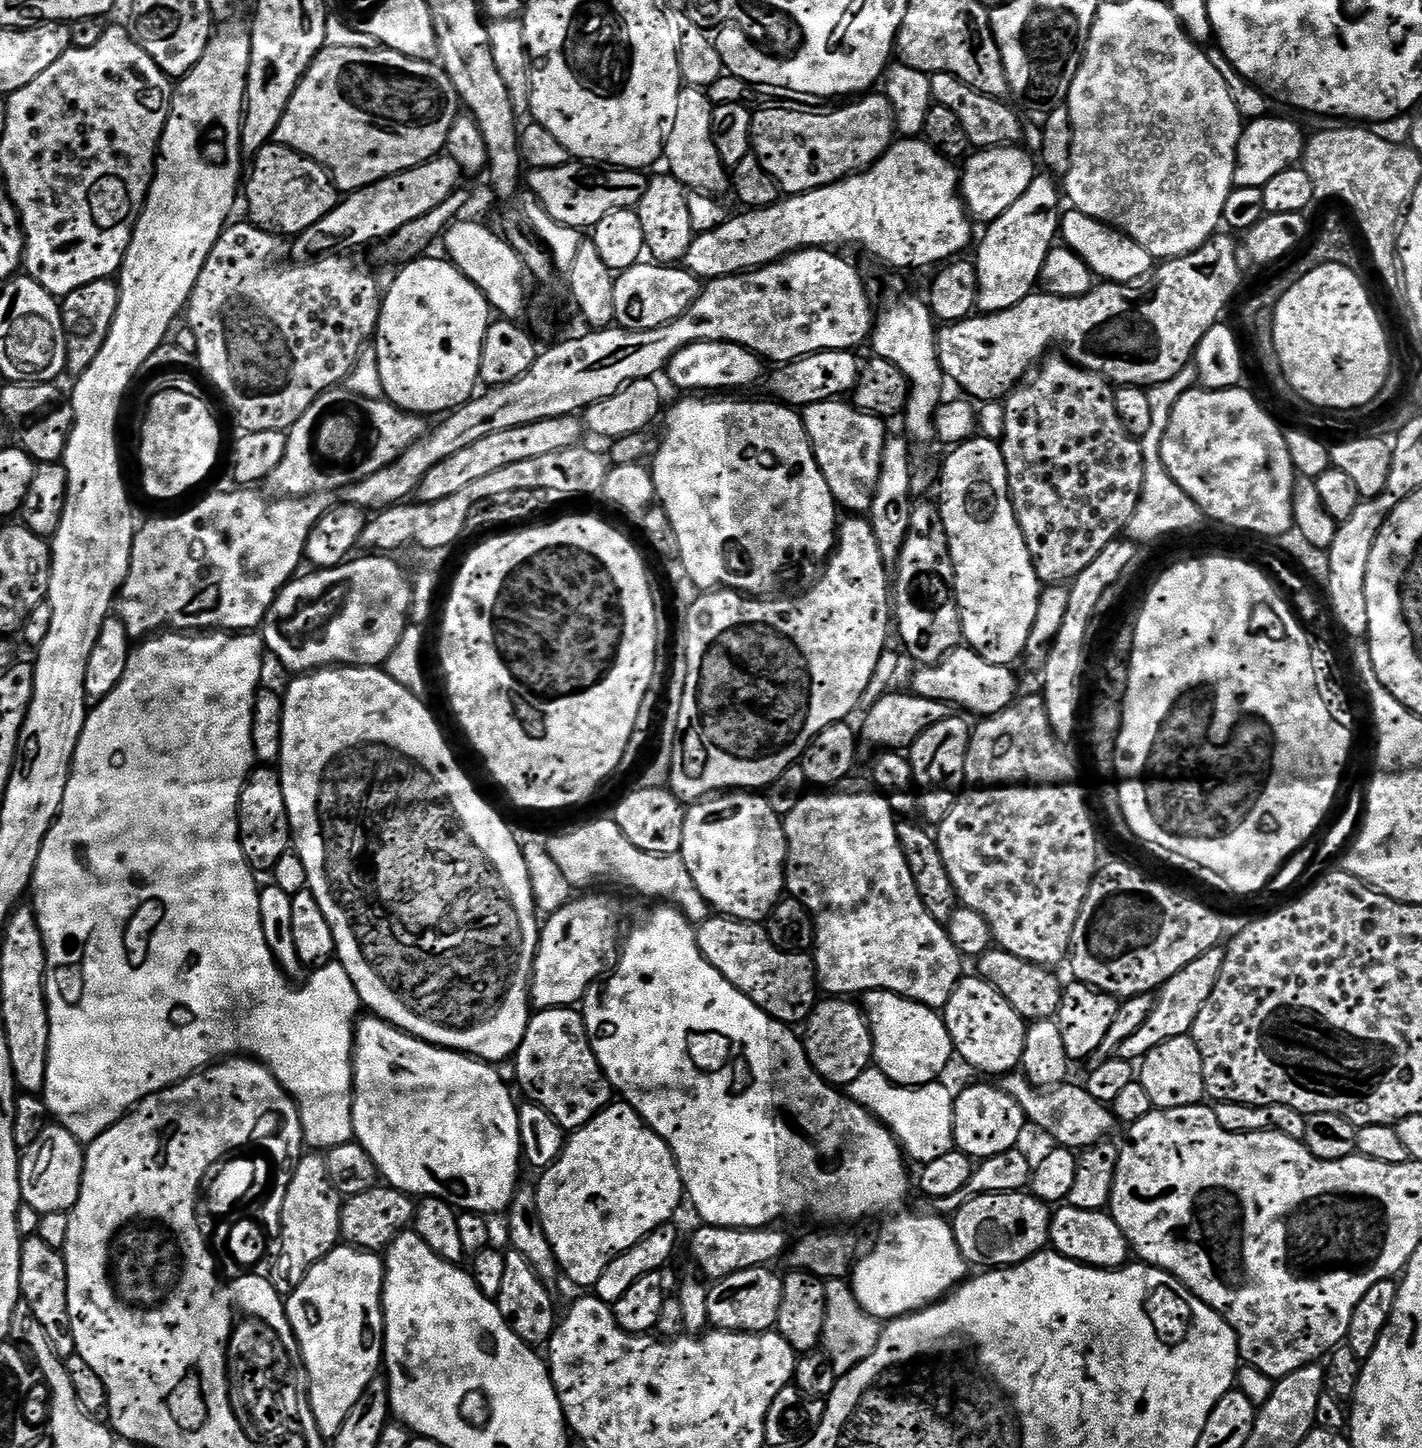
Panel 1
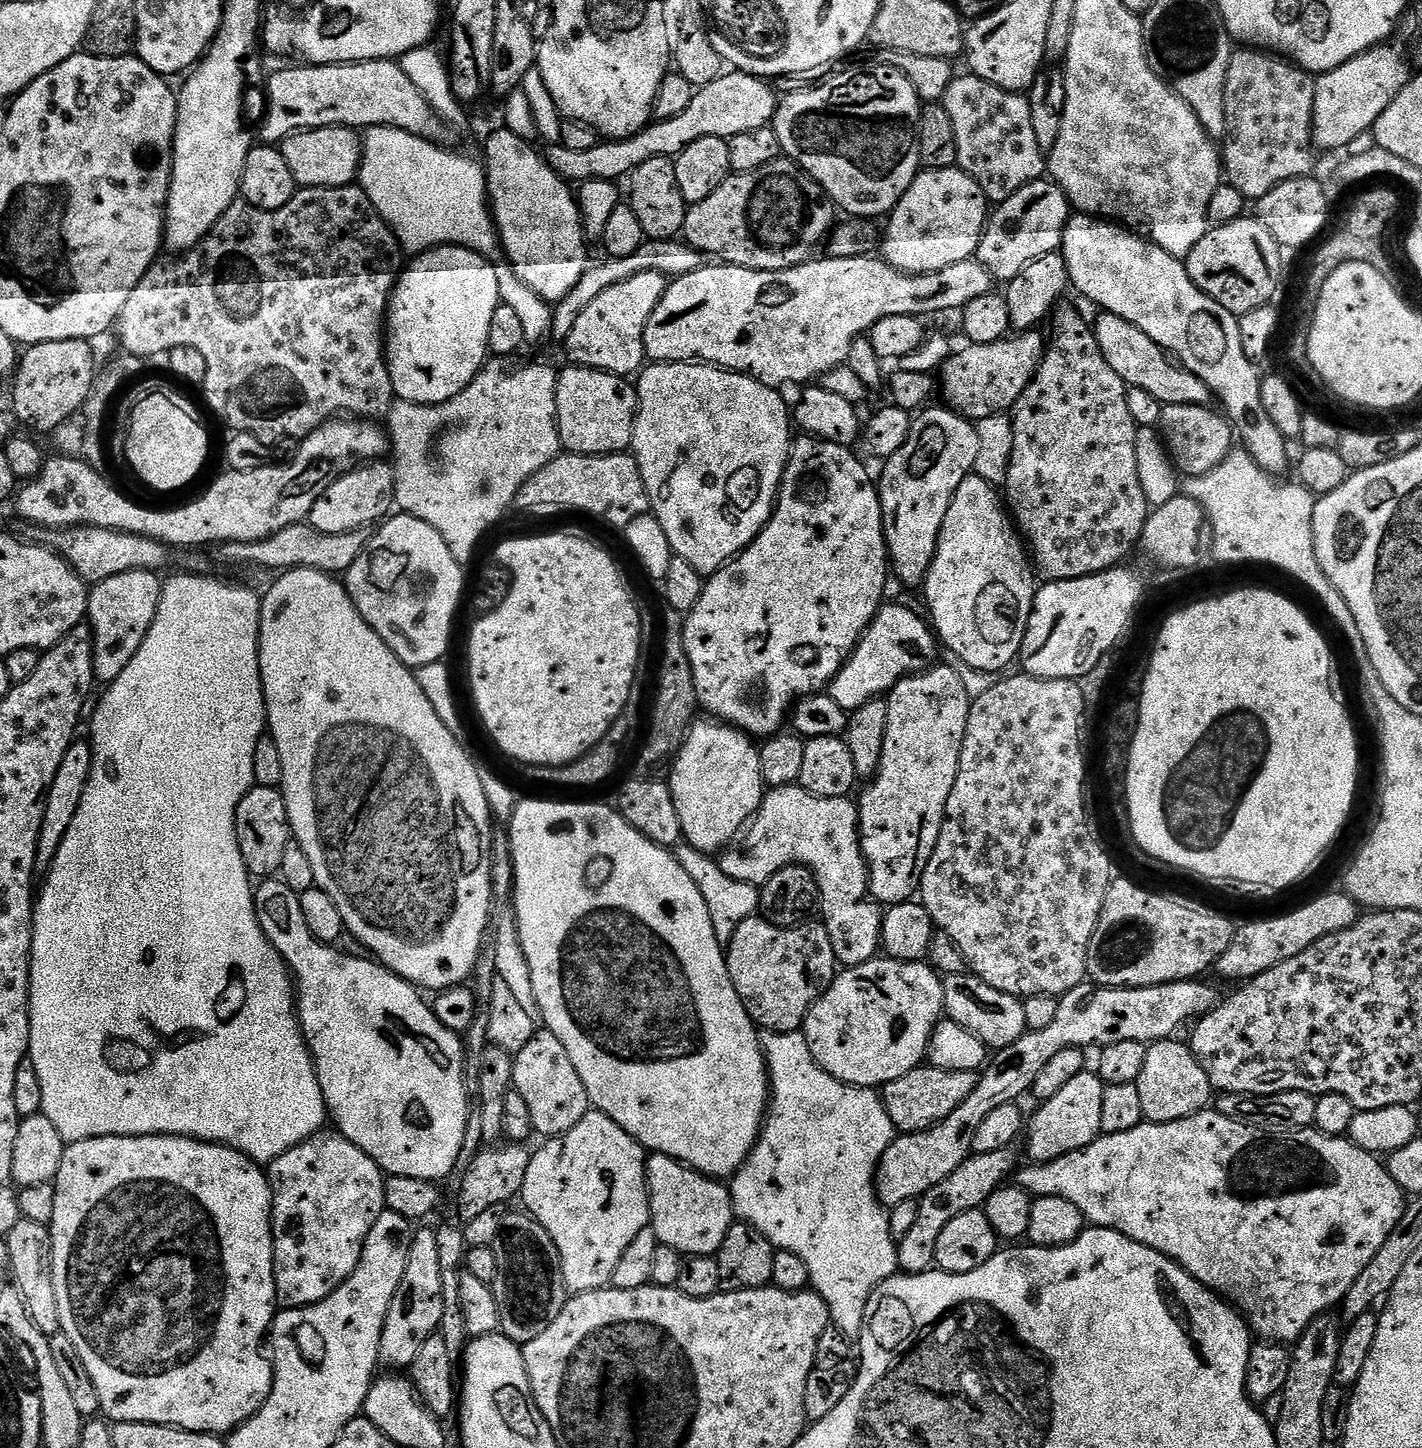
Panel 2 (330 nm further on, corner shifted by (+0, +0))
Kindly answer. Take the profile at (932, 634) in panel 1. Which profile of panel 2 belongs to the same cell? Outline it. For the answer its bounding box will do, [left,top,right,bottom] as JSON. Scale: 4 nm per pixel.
[878,406,978,589]

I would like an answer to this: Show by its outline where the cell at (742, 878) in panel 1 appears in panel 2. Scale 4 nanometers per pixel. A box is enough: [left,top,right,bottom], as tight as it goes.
[670,718,766,854]

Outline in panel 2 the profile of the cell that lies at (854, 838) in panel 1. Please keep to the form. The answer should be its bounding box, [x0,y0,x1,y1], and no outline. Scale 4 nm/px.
[719,786,883,968]

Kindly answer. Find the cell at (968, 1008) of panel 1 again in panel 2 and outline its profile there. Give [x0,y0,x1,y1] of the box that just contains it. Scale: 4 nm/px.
[943,975,1028,1050]

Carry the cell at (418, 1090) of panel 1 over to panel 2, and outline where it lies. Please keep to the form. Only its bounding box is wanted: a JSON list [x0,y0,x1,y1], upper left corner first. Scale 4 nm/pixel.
[255,878,467,1181]

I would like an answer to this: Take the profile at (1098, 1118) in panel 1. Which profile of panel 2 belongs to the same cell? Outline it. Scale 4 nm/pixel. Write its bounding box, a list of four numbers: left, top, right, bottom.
[882,1066,977,1133]

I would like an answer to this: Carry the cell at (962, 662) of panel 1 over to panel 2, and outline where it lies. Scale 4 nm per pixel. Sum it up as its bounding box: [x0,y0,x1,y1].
[830,603,942,714]

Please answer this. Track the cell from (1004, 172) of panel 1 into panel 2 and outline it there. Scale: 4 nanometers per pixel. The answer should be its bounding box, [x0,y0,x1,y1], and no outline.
[882,166,989,276]

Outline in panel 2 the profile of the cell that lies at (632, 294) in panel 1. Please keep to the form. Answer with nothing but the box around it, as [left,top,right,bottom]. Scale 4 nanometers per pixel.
[645,254,994,390]

